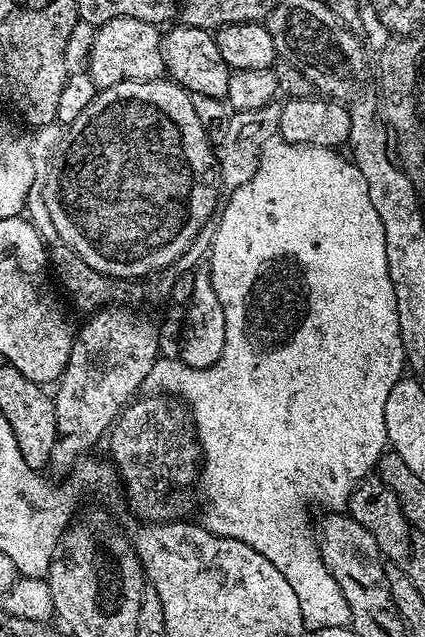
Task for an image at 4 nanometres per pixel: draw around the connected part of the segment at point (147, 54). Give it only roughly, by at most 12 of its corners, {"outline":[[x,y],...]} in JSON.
{"outline":[[132,18],[95,31],[99,88],[163,78],[160,27]]}

